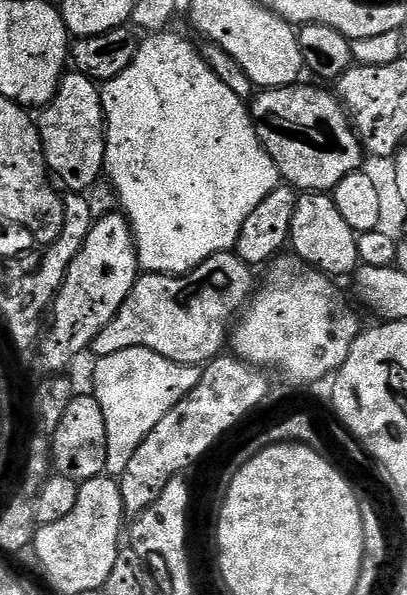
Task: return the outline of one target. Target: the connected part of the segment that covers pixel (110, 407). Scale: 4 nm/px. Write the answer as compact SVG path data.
M129 347L129 351L105 355L94 363L93 396L101 403L101 415L105 415L105 470L117 479L133 460L133 451L141 447L145 435L197 387L201 369L197 365L173 363L145 347Z

